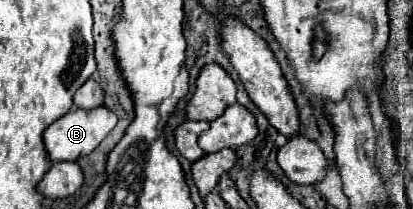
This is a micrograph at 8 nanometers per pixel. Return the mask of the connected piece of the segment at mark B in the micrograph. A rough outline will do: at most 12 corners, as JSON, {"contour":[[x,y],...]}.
{"contour":[[106,106],[72,108],[46,128],[50,160],[88,156],[118,122]]}

